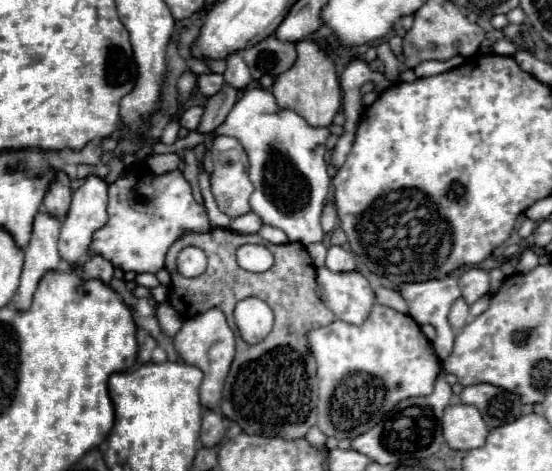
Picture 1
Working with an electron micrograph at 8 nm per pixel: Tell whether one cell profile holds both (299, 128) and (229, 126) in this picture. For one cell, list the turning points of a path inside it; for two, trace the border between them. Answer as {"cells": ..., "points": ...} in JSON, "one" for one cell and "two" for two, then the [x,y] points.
{"cells":"one","points":[[262,122]]}

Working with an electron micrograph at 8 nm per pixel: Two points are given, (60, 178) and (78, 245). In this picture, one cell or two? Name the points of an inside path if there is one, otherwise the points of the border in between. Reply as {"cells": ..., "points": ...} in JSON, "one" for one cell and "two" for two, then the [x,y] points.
{"cells":"two","points":[[62,219],[66,215],[67,209],[70,207],[73,192]]}

